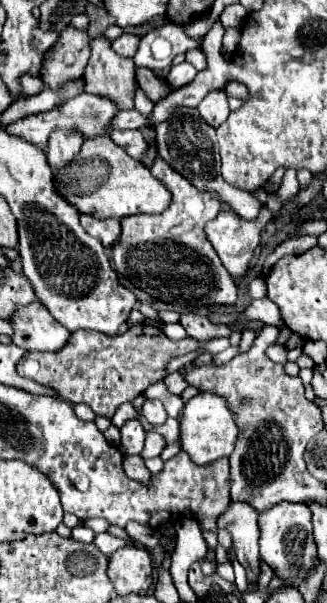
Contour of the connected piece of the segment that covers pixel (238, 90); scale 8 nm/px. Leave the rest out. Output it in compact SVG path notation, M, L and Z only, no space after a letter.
M228 82L228 84L226 84L226 94L236 96L236 98L240 98L240 100L248 100L250 90L248 90L242 82Z

